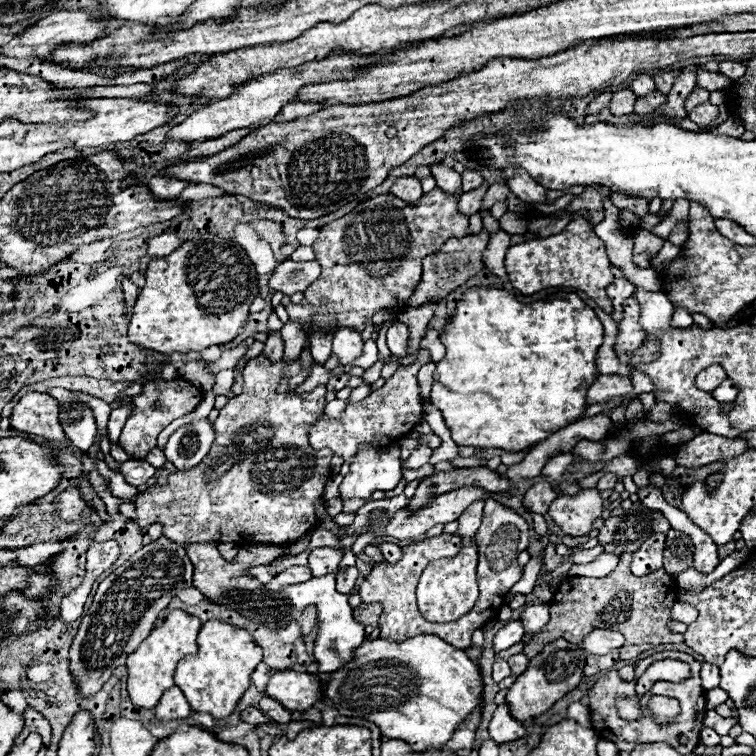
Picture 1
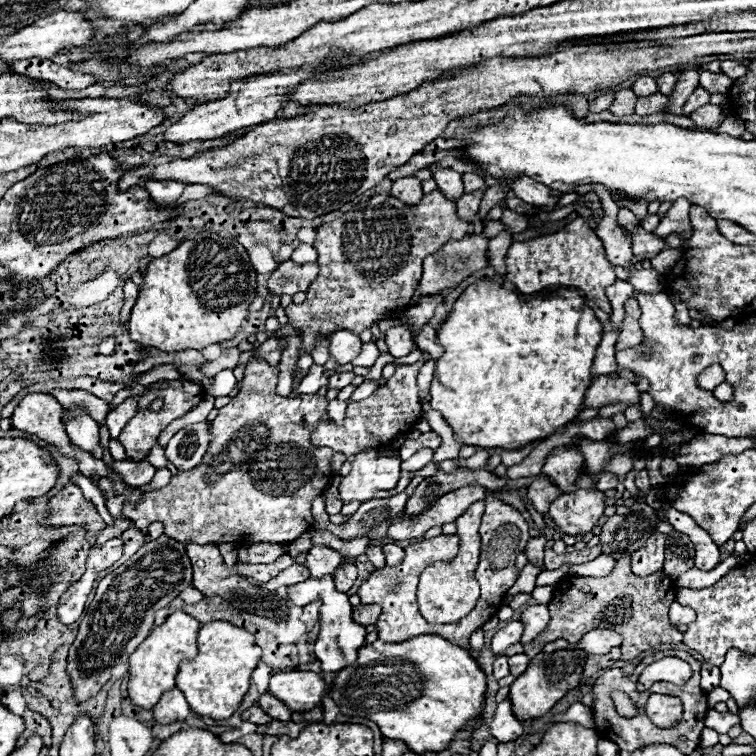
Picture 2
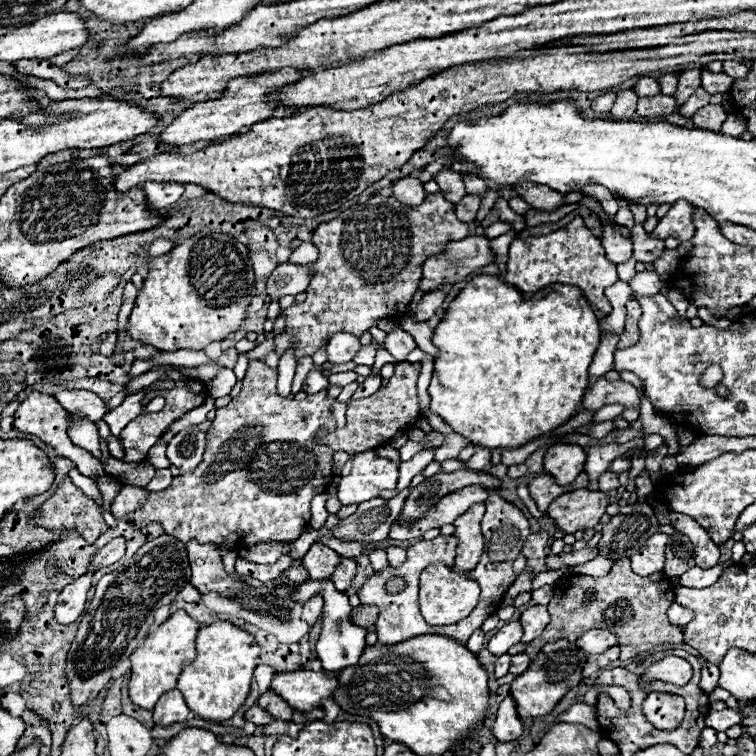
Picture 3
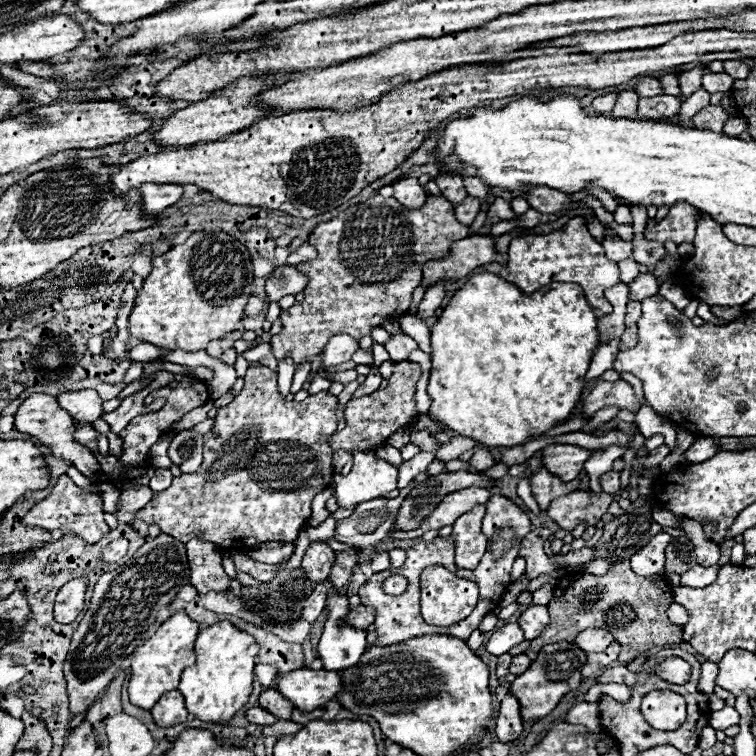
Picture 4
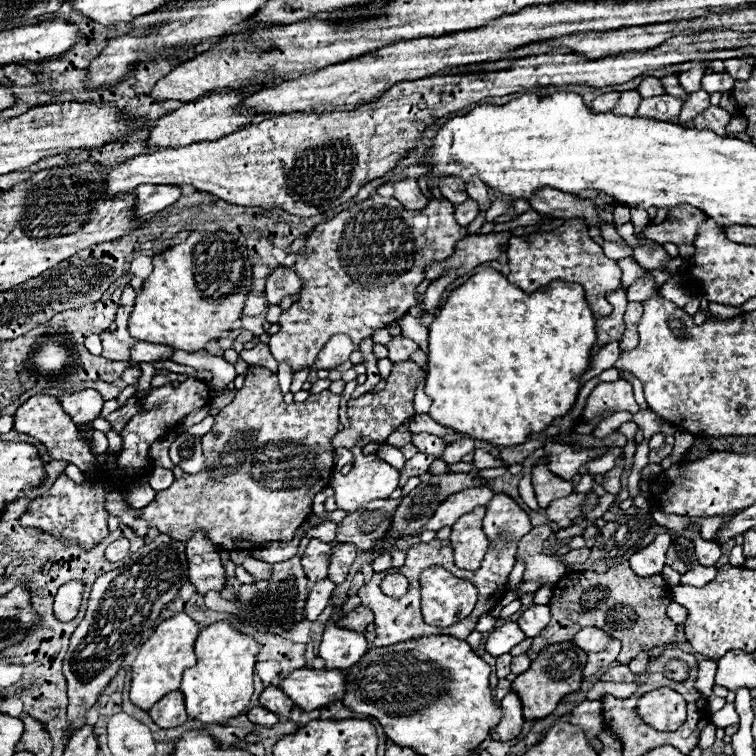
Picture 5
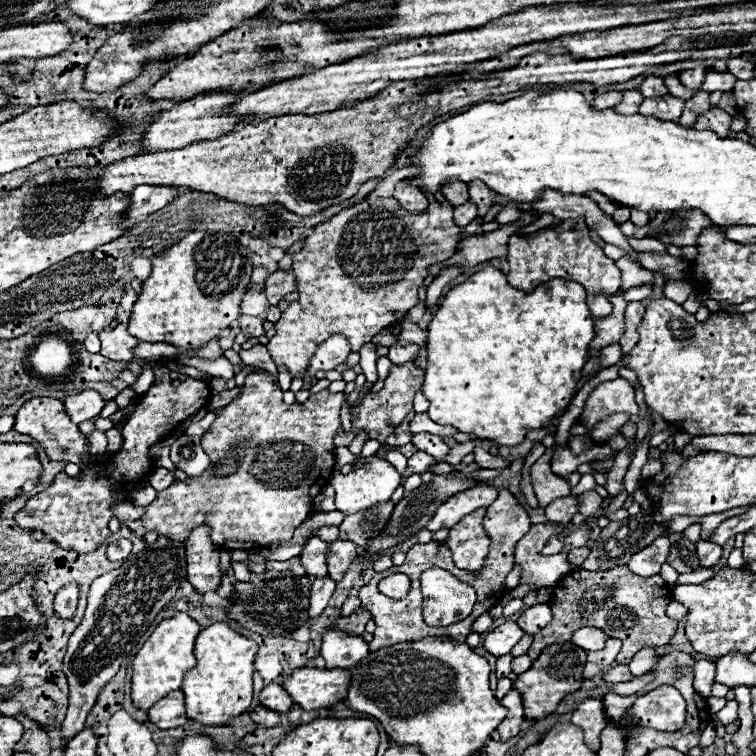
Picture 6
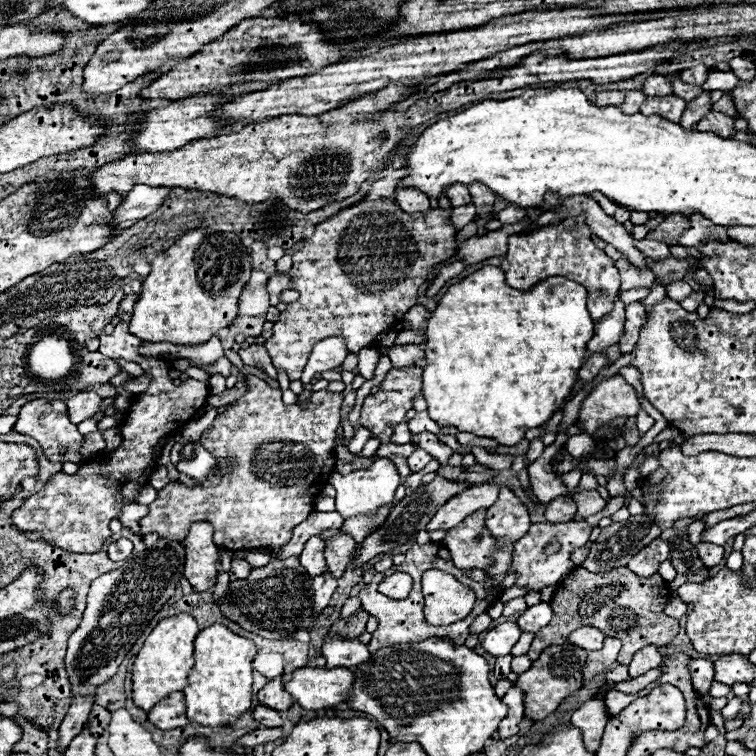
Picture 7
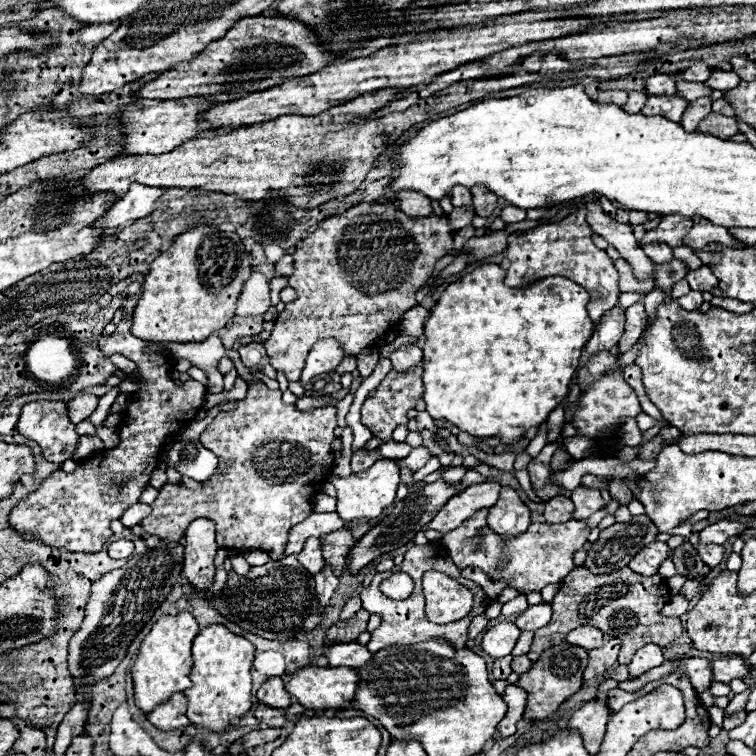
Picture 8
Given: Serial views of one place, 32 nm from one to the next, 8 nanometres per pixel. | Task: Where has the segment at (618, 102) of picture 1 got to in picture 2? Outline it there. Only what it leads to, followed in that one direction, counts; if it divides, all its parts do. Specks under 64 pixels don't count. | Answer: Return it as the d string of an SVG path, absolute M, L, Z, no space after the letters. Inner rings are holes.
M620 90L620 92L616 92L616 100L610 106L610 112L614 116L630 116L630 114L634 114L636 100L638 100L638 96L632 90Z

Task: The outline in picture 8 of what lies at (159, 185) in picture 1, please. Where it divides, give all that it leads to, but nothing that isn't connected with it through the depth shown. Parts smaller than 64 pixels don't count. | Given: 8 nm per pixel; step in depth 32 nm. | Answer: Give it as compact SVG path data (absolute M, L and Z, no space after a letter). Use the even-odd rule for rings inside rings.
M130 184L128 192L100 216L94 226L96 228L118 228L126 222L134 222L138 218L148 216L154 210L154 202L164 194L162 188L144 188L144 184Z

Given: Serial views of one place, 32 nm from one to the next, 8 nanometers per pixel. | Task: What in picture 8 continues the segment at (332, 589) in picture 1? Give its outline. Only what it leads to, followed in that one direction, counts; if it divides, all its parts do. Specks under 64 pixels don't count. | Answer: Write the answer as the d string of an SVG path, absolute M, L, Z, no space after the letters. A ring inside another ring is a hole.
M356 642L350 644L332 644L324 652L330 656L330 666L350 666L360 668L372 660L372 654L366 650L366 646L360 646Z

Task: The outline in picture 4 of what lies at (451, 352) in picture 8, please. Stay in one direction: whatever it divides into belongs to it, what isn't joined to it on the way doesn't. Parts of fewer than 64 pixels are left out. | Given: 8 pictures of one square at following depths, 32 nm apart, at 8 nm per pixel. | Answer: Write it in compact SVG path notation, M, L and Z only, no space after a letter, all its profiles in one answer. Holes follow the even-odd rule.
M480 272L474 274L460 290L454 292L454 296L450 298L450 302L442 308L442 314L438 316L436 324L432 326L430 332L430 346L432 346L432 370L430 370L430 380L428 380L428 388L426 392L432 398L432 406L430 406L430 416L436 418L438 422L442 422L444 426L448 426L450 430L454 430L460 436L468 436L476 442L482 442L486 446L518 446L528 442L532 436L544 434L548 428L552 428L554 424L562 422L568 418L568 414L572 414L576 402L580 400L580 392L584 388L584 374L588 370L588 364L592 360L592 354L598 346L598 332L596 332L596 316L592 312L592 308L586 304L584 292L578 284L568 284L568 282L552 282L548 286L542 286L540 290L536 290L534 294L524 294L522 290L518 290L514 284L506 282L504 278L500 278L498 274L492 272Z

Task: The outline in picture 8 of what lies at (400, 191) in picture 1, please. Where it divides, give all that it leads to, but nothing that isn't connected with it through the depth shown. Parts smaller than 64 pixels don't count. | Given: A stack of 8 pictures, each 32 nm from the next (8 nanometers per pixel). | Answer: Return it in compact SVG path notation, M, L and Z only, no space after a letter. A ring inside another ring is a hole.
M408 192L408 196L400 196L400 210L410 218L424 218L432 214L432 204L426 196L416 196Z

